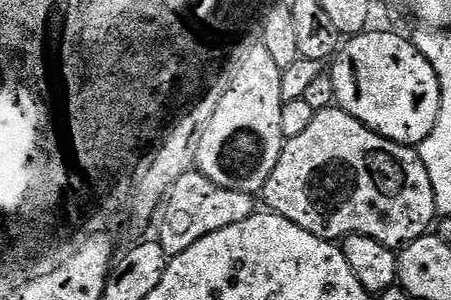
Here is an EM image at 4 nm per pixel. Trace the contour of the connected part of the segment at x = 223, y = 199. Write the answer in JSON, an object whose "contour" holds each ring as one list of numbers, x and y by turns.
{"contour":[[187,172,170,187,164,198,155,221,155,240,166,258,172,259,187,251,187,247,191,247,199,239,253,216,253,201,250,194,219,187,199,172]]}

